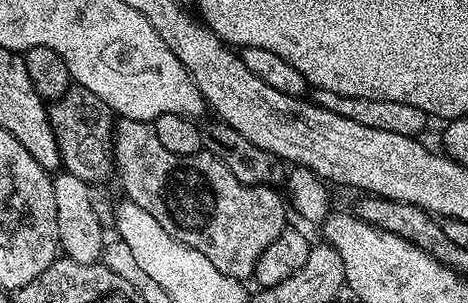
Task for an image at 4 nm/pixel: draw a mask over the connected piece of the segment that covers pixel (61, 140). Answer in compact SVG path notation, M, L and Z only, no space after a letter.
M73 84L60 99L49 104L48 120L58 143L61 166L65 172L89 185L96 185L109 175L111 177L115 168L114 115L96 94L80 84Z

